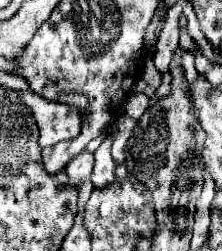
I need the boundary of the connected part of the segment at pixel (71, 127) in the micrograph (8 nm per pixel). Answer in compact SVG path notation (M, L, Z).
M16 91L18 95L28 95L28 109L38 125L40 147L52 147L58 141L72 139L80 133L80 113L72 105L44 101L38 93Z

